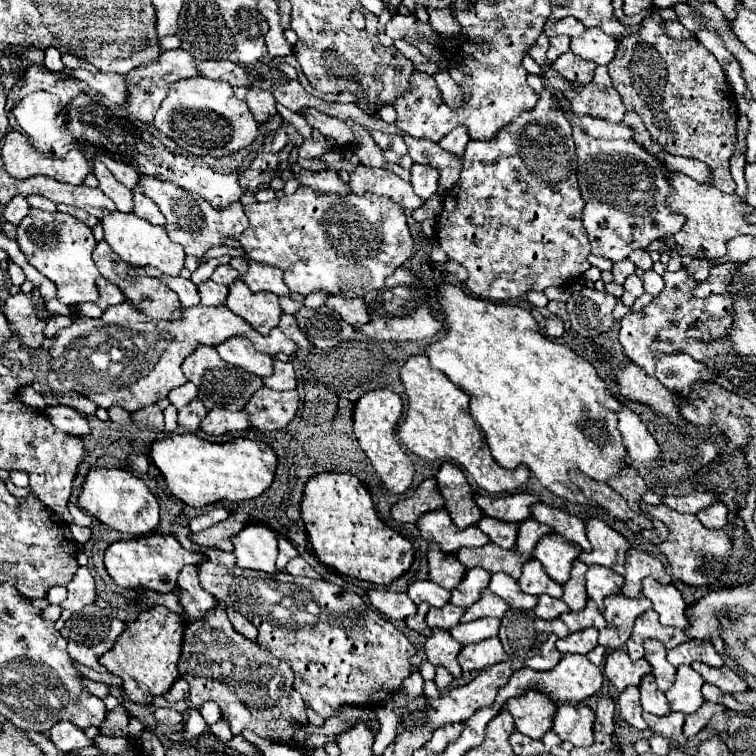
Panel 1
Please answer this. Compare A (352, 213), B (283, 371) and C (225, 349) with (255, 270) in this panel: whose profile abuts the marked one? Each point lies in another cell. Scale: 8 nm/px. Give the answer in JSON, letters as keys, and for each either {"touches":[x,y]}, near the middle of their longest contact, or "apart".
{"A":{"touches":[277,267]},"B":"apart","C":"apart"}

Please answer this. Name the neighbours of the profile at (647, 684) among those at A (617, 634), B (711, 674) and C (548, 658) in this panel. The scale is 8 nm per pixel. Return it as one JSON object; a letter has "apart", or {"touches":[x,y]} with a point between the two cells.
{"A":"apart","B":"apart","C":"apart"}

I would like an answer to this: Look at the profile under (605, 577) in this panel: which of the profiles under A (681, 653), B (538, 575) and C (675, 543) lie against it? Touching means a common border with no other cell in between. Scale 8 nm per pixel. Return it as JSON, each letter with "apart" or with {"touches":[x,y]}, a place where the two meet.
{"A":"apart","B":"apart","C":"apart"}

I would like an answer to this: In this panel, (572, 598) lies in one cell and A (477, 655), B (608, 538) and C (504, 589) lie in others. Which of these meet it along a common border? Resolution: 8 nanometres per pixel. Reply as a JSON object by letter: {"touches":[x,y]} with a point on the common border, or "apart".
{"A":"apart","B":{"touches":[583,562]},"C":"apart"}

